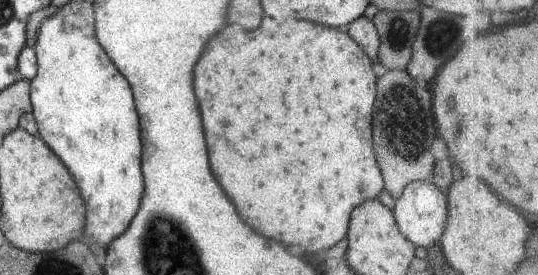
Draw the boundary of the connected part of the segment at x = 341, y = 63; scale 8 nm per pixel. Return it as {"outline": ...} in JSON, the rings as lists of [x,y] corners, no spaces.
{"outline":[[[261,18],[259,28],[251,32],[237,30],[237,24],[231,24],[221,28],[205,42],[201,56],[193,66],[193,94],[197,98],[199,112],[201,112],[209,166],[217,184],[233,202],[239,218],[251,230],[267,238],[277,238],[277,242],[283,242],[287,246],[299,246],[309,255],[315,254],[339,242],[346,235],[353,208],[365,200],[374,200],[384,188],[381,170],[377,166],[372,148],[371,112],[375,102],[376,77],[371,70],[371,63],[367,54],[359,48],[359,44],[345,32],[344,28],[321,26],[303,20],[275,22],[273,18]]]}

